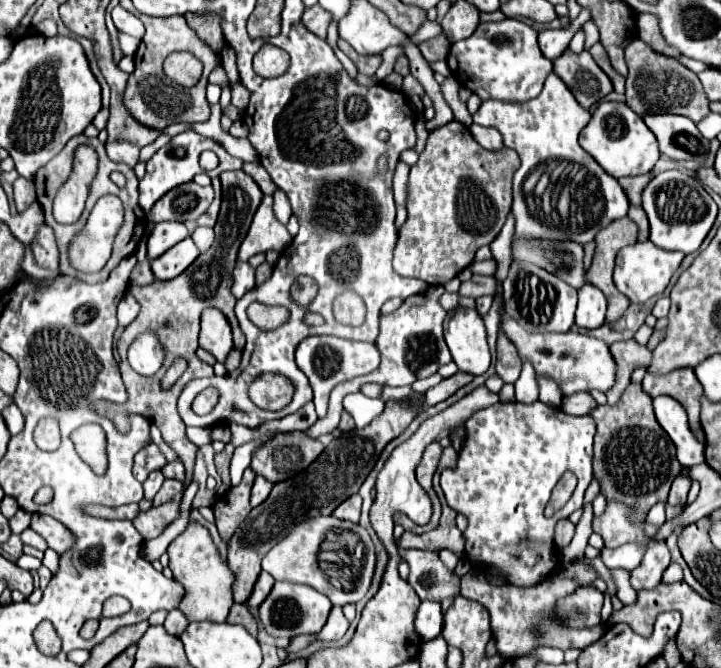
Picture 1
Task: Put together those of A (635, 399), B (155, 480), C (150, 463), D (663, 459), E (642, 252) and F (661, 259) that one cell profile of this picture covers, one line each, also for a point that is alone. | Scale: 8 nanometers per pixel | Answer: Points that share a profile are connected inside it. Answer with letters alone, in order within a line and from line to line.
A D
B
C
E F

